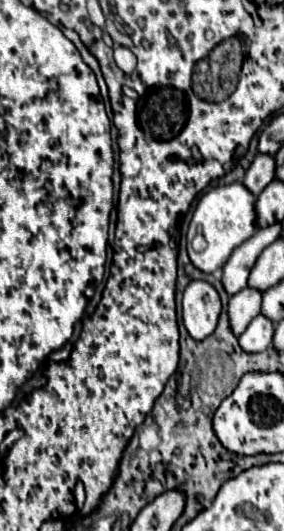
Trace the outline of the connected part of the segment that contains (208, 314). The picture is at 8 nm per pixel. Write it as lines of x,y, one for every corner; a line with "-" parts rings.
190,281
182,299
182,319
188,333
200,341
216,329
222,303
218,291
206,281

